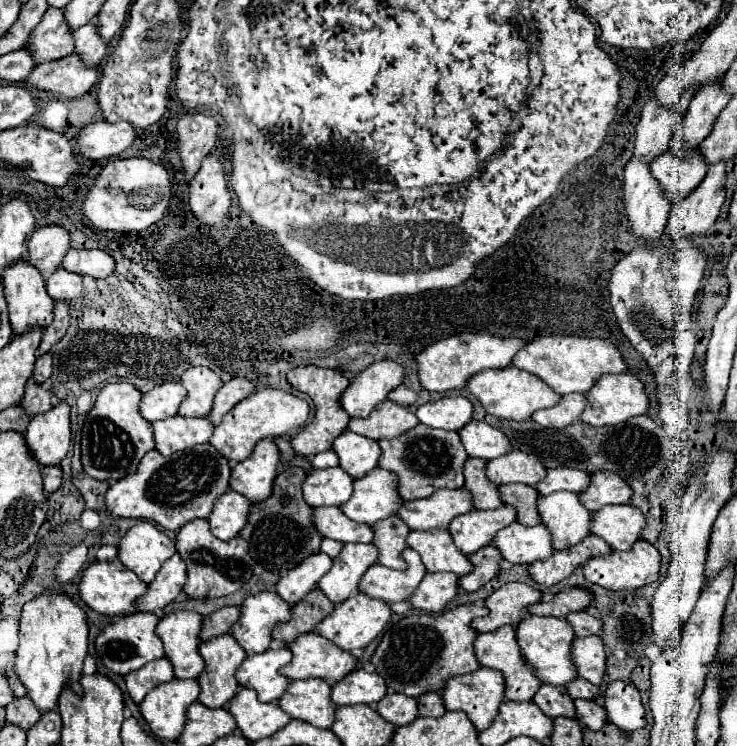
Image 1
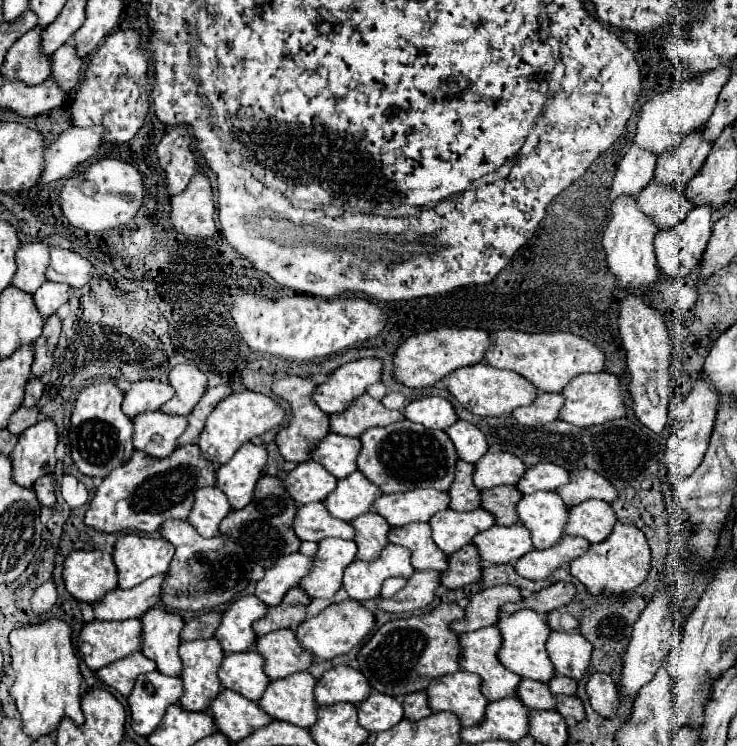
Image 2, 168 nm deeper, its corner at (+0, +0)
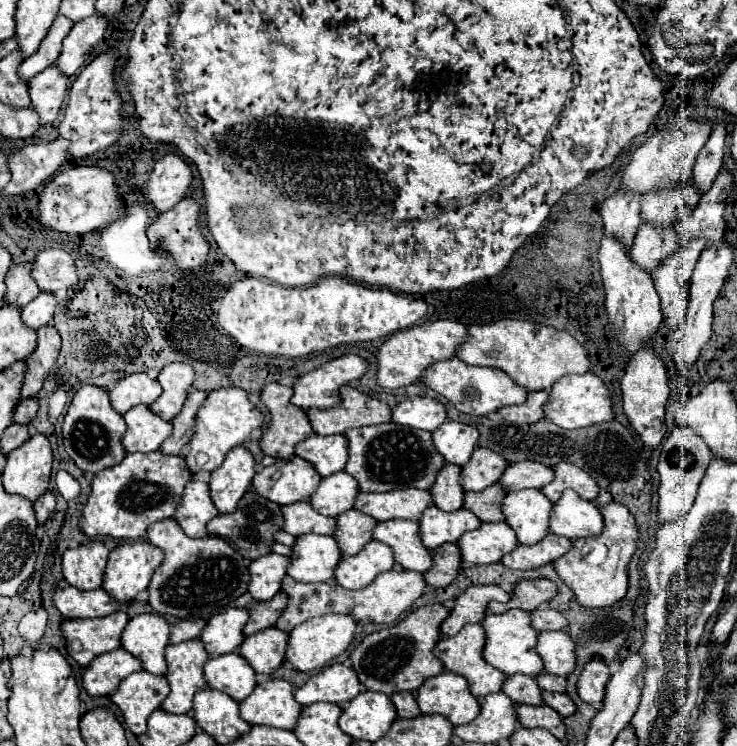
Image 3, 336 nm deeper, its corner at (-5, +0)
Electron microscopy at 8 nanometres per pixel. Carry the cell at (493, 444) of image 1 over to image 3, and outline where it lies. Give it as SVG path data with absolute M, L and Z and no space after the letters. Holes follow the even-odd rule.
M445 421L431 433L433 447L443 455L445 463L465 465L477 447L477 429L457 421Z

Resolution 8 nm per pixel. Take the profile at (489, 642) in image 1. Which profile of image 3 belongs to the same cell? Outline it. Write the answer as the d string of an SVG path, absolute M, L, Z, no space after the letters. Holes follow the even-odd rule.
M465 625L457 635L453 637L441 637L437 641L437 645L433 647L433 655L443 663L443 667L451 673L457 673L461 677L467 679L469 683L469 691L473 697L481 699L489 693L497 693L501 691L501 685L505 681L505 675L497 669L493 669L491 665L487 665L481 657L481 649L485 645L485 631L479 625Z

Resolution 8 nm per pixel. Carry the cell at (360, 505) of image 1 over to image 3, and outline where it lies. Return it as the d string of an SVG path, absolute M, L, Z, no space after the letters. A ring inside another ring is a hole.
M339 471L321 479L317 491L313 497L309 497L309 505L325 517L337 517L353 507L357 493L357 481L353 481L353 477L349 477L345 471Z

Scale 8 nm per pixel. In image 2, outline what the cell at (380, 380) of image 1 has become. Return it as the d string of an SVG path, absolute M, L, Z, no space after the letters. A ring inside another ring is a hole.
M358 359L338 367L330 379L318 385L314 401L318 407L332 415L346 411L352 401L366 393L374 383L382 381L382 361L380 359Z

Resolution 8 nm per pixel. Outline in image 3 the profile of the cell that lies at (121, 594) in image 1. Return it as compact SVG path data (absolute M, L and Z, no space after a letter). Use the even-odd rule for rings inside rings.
M89 541L63 553L63 577L69 585L89 591L99 589L109 549L101 541Z

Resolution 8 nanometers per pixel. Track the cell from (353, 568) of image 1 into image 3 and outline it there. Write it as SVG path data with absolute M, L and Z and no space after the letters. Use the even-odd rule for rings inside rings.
M303 535L295 539L287 575L301 583L333 581L333 569L341 559L337 541L325 535Z

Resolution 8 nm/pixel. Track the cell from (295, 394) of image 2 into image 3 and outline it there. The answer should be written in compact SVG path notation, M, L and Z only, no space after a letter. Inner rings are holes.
M267 383L263 387L263 393L261 393L261 401L265 403L265 407L269 409L271 413L271 421L267 425L267 429L263 431L261 439L259 439L259 447L265 455L269 457L275 457L275 459L287 459L287 457L293 457L293 447L307 439L309 435L313 435L311 431L311 425L309 425L309 419L307 419L307 413L301 411L301 409L295 409L293 405L289 405L289 397L293 395L293 389L291 387L285 387L285 385L279 385L279 383Z

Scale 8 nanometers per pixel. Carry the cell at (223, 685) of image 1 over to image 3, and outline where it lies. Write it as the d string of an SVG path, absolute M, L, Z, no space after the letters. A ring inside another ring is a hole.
M199 639L183 641L179 645L167 645L165 679L171 691L161 703L161 709L165 709L167 713L177 713L177 715L191 711L193 695L207 687L203 679L203 665L207 657L209 655L205 653L205 647L201 645Z

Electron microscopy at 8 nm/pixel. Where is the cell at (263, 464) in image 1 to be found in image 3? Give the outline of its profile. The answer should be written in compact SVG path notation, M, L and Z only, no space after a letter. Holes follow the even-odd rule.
M235 447L225 455L221 467L211 473L209 491L219 513L233 513L237 501L251 487L255 475L253 455L245 447Z

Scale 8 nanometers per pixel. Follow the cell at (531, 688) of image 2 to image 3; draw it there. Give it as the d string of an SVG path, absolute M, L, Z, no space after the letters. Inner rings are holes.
M507 675L501 691L507 697L511 697L515 703L525 703L525 705L541 705L543 703L537 683L527 675Z

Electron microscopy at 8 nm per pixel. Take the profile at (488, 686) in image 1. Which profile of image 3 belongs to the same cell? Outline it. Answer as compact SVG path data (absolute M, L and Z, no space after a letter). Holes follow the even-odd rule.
M449 671L425 679L415 691L415 701L421 713L445 715L453 725L465 725L481 711L479 701L469 693L467 681Z

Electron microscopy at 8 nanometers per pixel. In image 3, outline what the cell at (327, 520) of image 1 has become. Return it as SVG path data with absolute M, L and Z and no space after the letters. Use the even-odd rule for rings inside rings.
M307 501L285 505L281 511L283 511L283 531L295 537L305 533L331 535L335 529L335 521L325 515L319 515L313 507L309 507Z

